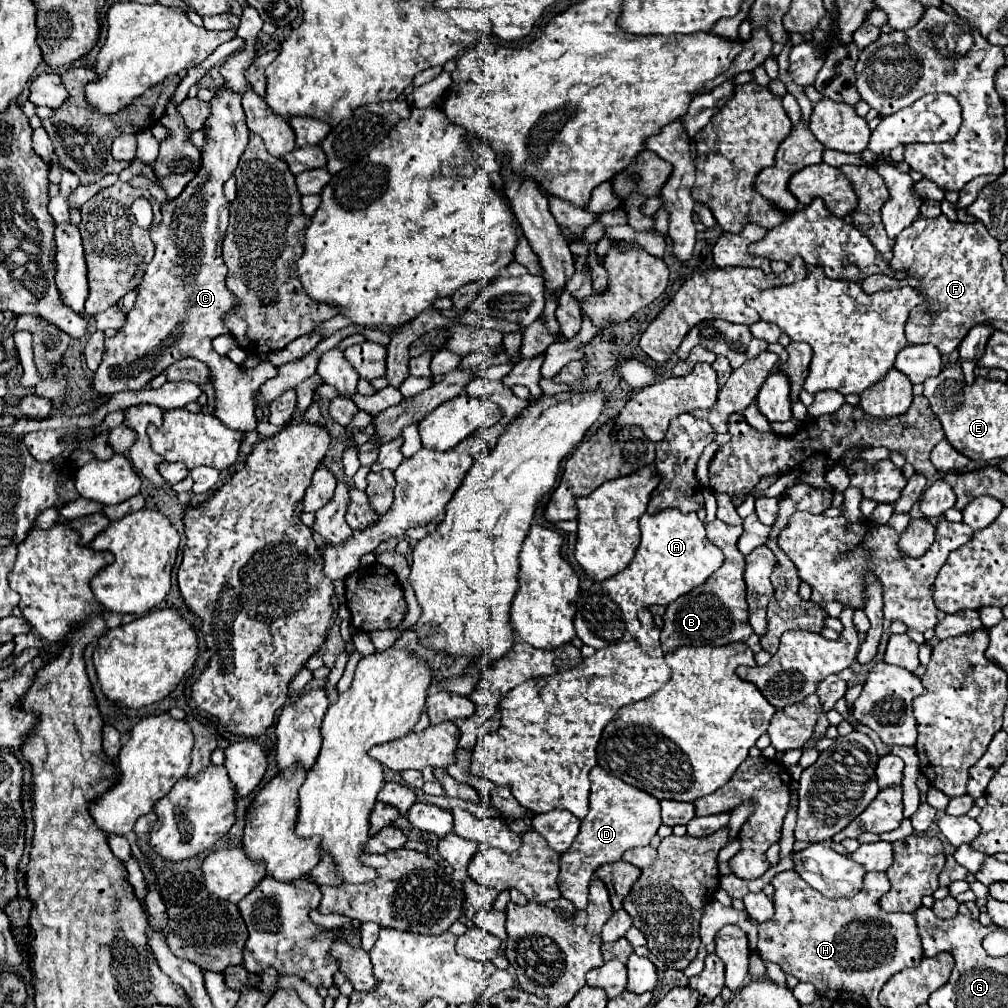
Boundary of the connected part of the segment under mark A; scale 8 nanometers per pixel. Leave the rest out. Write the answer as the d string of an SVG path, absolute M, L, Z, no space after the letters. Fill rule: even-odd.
M663 510L661 514L643 514L639 518L641 544L625 570L599 582L599 588L579 592L575 630L583 644L595 650L609 646L627 634L627 622L633 620L633 608L649 608L653 604L667 606L675 598L687 594L703 584L721 564L721 550L705 536L703 522L697 512L685 514L681 510Z

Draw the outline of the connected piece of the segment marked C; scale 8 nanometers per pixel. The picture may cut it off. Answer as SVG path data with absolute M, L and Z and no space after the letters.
M227 84L215 90L209 108L211 114L203 128L205 146L201 148L201 170L197 170L183 194L161 206L163 220L149 228L155 256L137 288L135 308L127 314L127 324L115 338L105 340L103 362L93 376L93 386L103 396L123 390L141 390L175 360L191 356L213 370L217 418L229 428L249 432L257 426L255 394L263 382L277 376L277 368L257 366L243 370L231 360L221 358L211 346L219 334L229 332L225 330L223 318L225 312L235 306L235 298L225 286L227 266L221 256L229 220L229 202L223 196L223 184L237 168L239 156L247 146L249 128L241 108L241 94L233 92Z

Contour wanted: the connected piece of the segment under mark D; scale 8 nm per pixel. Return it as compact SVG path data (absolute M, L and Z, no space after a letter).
M595 766L589 778L589 814L585 820L581 820L581 830L573 840L571 848L561 854L561 870L557 878L561 896L571 900L573 906L581 910L587 906L587 890L595 870L601 864L621 860L621 856L629 848L647 846L657 834L657 828L661 826L661 806L657 798L621 782L619 778L613 778L609 772L601 770L601 766Z

